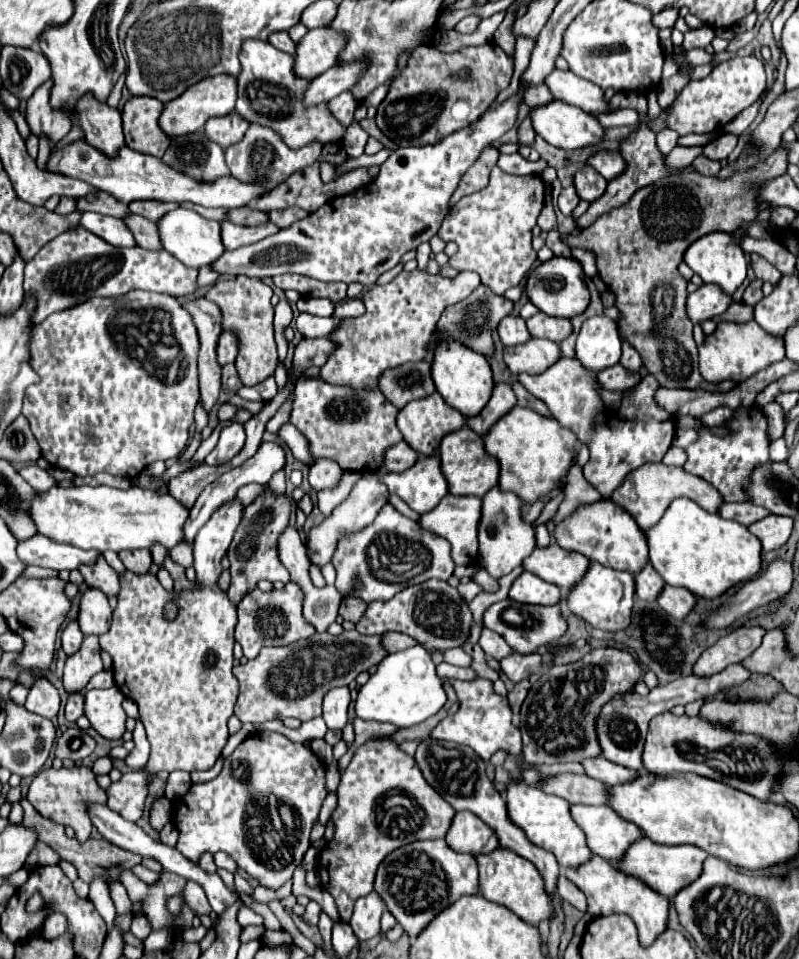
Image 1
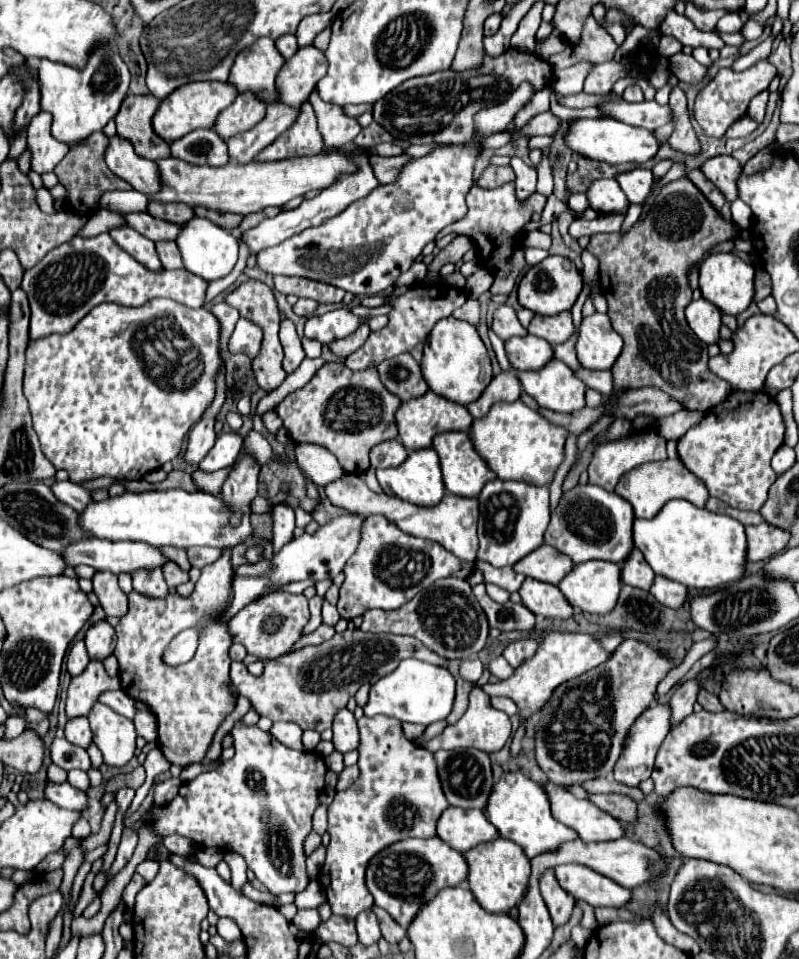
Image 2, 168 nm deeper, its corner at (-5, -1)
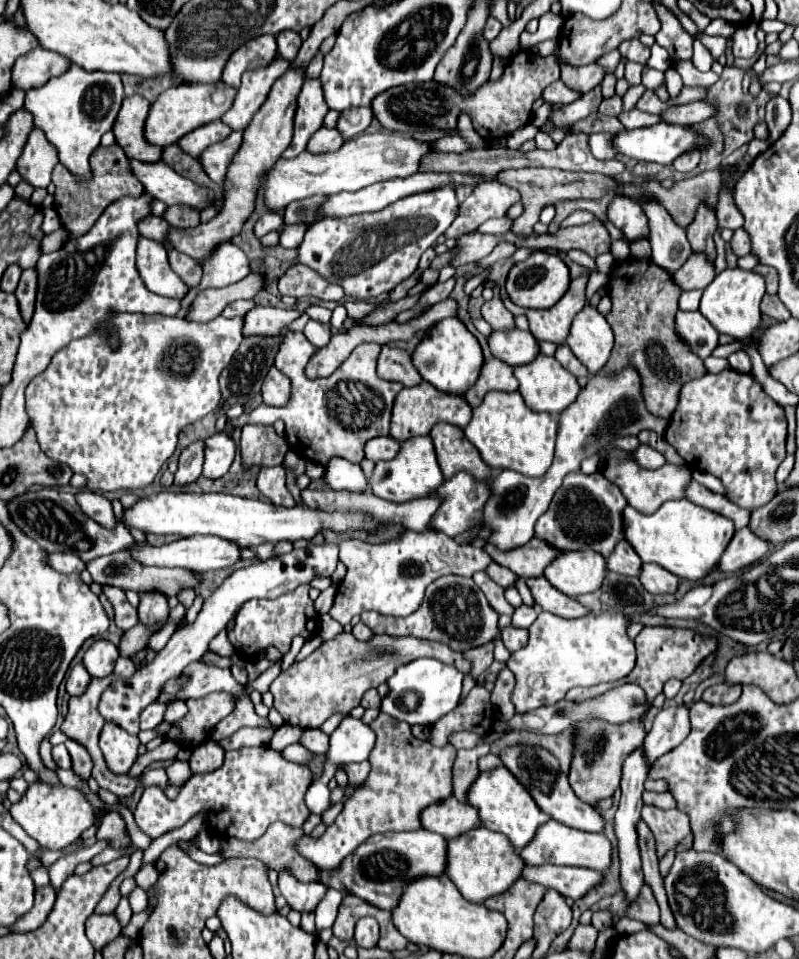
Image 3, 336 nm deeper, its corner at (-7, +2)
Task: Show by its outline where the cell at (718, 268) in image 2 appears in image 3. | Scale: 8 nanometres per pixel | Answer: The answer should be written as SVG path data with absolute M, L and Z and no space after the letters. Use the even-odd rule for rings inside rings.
M726 269L720 275L714 277L714 281L704 289L700 313L716 327L718 333L726 333L732 339L748 339L752 337L762 323L762 311L760 301L764 297L764 279L756 275L754 271L742 271L742 269Z

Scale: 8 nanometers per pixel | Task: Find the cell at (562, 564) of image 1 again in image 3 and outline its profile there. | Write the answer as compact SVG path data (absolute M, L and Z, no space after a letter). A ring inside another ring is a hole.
M536 537L530 543L526 543L524 547L516 547L512 551L500 551L492 543L484 545L484 551L488 551L488 555L492 557L494 563L498 563L526 579L540 577L544 573L546 565L558 555L558 551L554 547L550 547L548 543L544 543Z

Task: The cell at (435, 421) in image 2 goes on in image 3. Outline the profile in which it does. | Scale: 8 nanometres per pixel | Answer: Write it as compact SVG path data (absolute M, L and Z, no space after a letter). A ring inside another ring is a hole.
M422 381L420 385L404 387L396 395L394 409L392 409L392 421L390 421L390 437L394 437L396 441L404 441L404 439L410 439L416 435L428 435L436 423L444 421L444 423L450 423L456 427L464 427L470 423L470 419L472 419L472 409L464 401L464 397L452 395L452 393L442 393L436 387L432 387L430 383Z

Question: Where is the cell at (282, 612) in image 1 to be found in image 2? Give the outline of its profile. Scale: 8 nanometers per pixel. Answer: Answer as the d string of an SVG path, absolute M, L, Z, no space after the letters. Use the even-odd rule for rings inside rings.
M274 592L268 594L248 606L244 606L232 620L230 620L230 634L234 636L234 642L242 644L248 654L266 660L276 658L294 648L294 644L302 638L302 630L310 620L308 612L308 600L304 594L286 594L286 592Z

